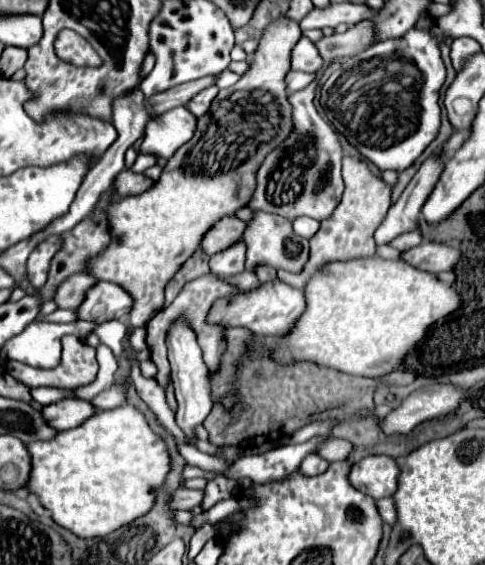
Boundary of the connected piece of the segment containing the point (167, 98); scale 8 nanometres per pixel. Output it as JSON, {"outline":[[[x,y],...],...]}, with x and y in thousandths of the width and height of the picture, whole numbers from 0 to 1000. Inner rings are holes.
{"outline":[[[429,133],[429,136],[416,136],[416,140],[404,140],[404,143],[392,143],[392,147],[355,154],[351,161],[326,168],[326,175],[318,175],[318,186],[322,186],[326,204],[338,200],[338,196],[346,196],[346,193],[384,186],[400,168],[408,168],[425,154],[437,154],[441,147],[445,147],[445,133]]]}

